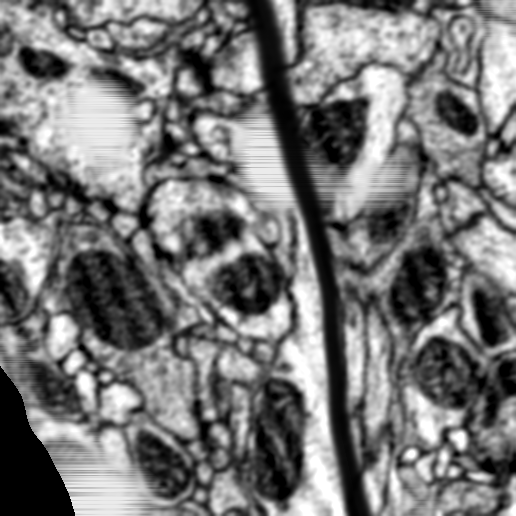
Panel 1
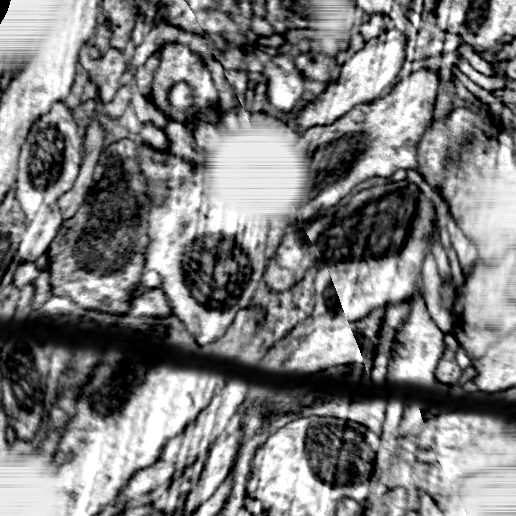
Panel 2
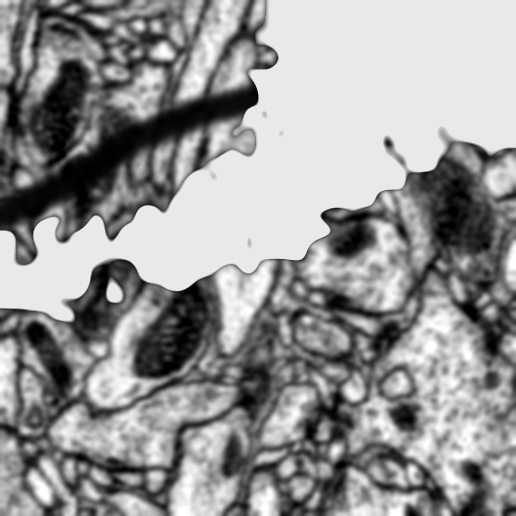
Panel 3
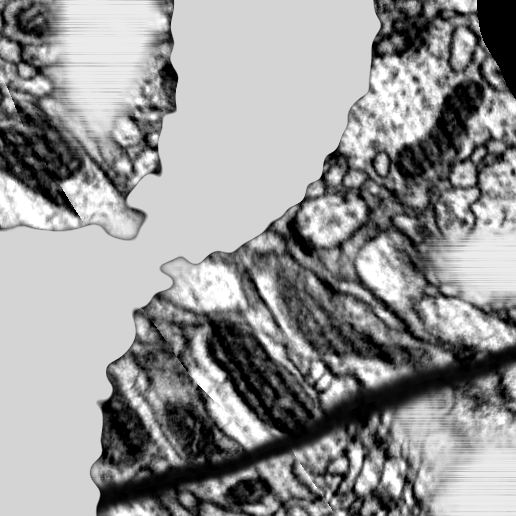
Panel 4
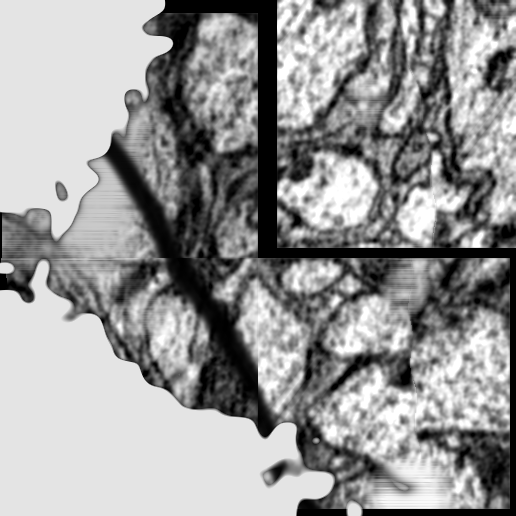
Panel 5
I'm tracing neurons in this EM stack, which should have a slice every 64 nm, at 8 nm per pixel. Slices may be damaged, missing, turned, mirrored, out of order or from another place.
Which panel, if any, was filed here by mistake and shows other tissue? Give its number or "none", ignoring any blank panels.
5

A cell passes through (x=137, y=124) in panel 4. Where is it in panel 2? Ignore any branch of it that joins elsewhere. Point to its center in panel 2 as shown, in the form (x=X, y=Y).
(x=151, y=302)

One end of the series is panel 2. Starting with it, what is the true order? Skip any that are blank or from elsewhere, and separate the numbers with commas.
2, 4, 1, 3

